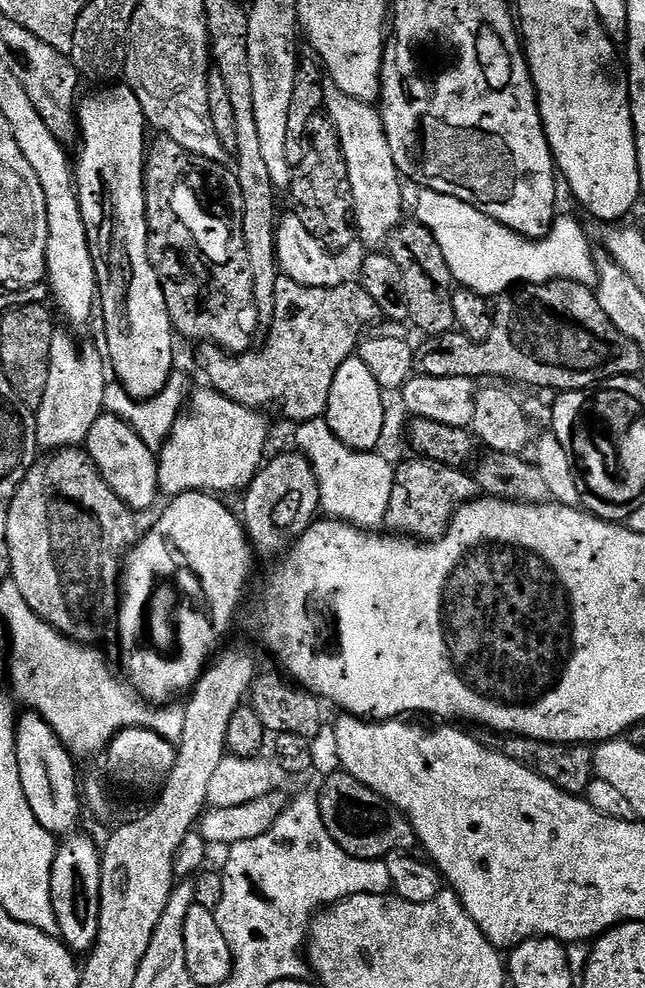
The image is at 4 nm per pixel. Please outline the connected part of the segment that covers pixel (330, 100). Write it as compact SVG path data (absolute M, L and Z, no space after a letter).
M326 74L321 86L324 110L339 134L340 148L347 164L347 189L354 208L355 233L369 248L381 247L380 244L385 243L400 226L405 207L401 196L402 178L385 136L384 120L375 105L352 98L348 92L338 89L332 76Z

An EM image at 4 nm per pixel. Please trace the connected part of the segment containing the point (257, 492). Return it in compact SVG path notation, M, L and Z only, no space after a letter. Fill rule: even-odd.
M291 451L284 452L273 460L271 457L243 493L243 526L253 545L259 551L261 548L268 556L279 557L287 553L302 533L314 523L321 511L320 487L312 462L299 451Z

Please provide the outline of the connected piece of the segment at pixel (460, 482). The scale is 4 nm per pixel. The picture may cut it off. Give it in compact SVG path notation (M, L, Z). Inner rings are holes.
M408 458L395 469L395 473L394 490L390 490L390 506L384 515L384 524L392 527L389 529L393 533L405 538L415 538L421 542L439 541L448 531L452 517L459 508L478 496L475 475L442 462Z

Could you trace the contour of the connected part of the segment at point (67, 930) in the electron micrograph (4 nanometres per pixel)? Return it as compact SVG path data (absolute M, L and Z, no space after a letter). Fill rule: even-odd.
M72 836L69 840L59 841L58 851L54 858L50 894L56 921L60 927L58 936L76 954L87 954L96 947L100 925L101 855L98 844L95 844L90 837Z

